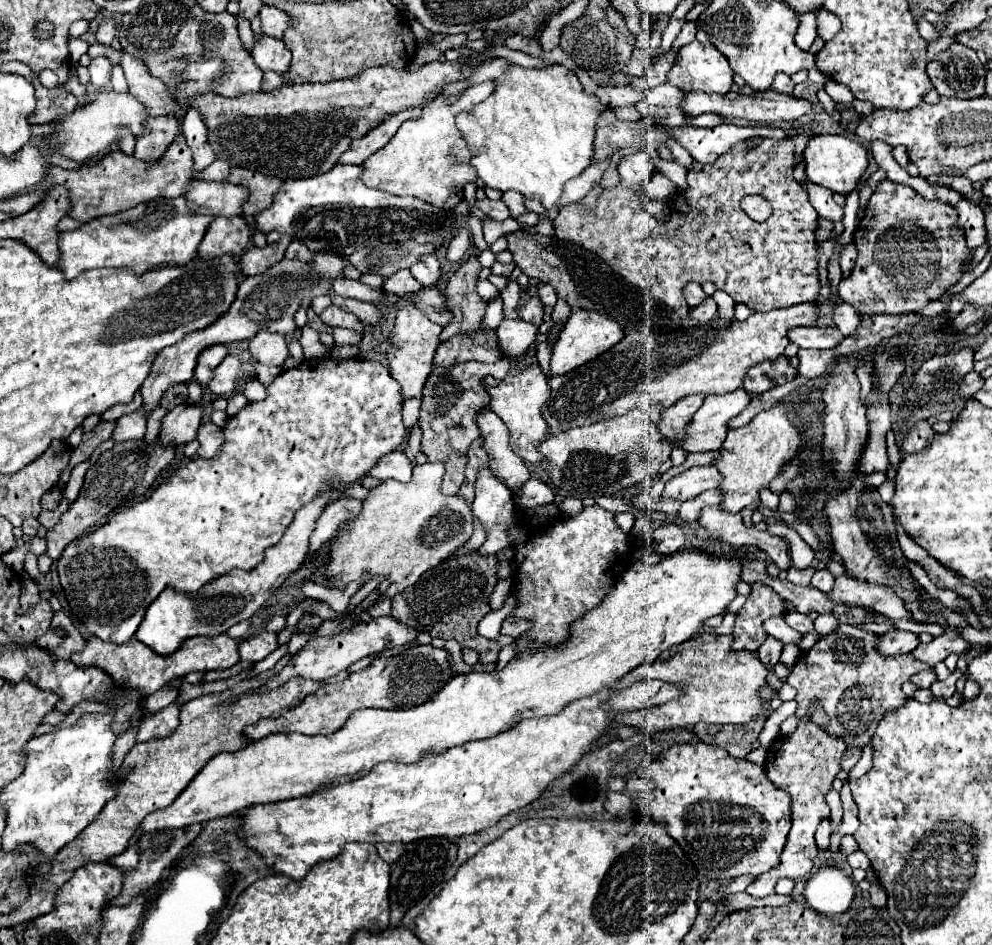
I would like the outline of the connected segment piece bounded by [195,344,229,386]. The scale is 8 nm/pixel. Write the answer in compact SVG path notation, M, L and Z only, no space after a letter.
M217 344L217 346L209 346L205 348L205 352L197 358L197 366L195 366L195 380L201 386L207 386L209 376L213 372L215 366L219 366L219 362L229 354L225 344Z

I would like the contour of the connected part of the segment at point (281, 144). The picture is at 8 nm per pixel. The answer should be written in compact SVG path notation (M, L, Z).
M431 62L419 70L395 70L391 66L367 68L361 74L335 80L327 84L287 84L283 82L273 92L255 92L237 98L223 98L217 94L199 94L193 98L191 106L199 110L207 126L207 142L215 150L219 160L227 160L231 166L243 166L265 176L279 180L289 178L311 178L329 172L339 156L351 146L351 140L363 138L375 126L379 126L389 114L401 112L409 106L423 106L425 98L431 94L441 94L441 90L457 80L465 80L473 74L471 68L459 70L457 62Z

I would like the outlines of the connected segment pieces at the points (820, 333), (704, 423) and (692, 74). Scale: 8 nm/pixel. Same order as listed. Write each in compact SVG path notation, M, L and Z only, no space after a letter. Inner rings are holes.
M811 326L811 328L793 328L787 332L787 338L797 344L799 348L835 348L841 340L843 340L843 334L837 330L837 328L817 328L817 326Z
M735 390L733 394L709 396L703 406L695 412L695 418L685 428L681 438L663 438L667 444L685 450L687 454L695 452L715 452L721 448L721 442L727 434L727 422L741 414L751 402L745 390Z
M691 42L679 50L667 82L683 92L703 90L709 94L725 94L733 86L733 70L711 42Z

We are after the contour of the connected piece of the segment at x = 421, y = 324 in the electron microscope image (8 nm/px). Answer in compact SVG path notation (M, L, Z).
M405 302L395 318L395 326L393 332L389 334L387 342L391 344L391 348L387 350L387 360L389 360L389 372L391 376L399 382L401 386L401 396L403 400L409 398L421 398L421 390L425 384L425 378L429 376L431 368L433 368L433 356L435 350L439 346L439 334L441 334L441 326L433 324L423 312L419 312L411 302Z

